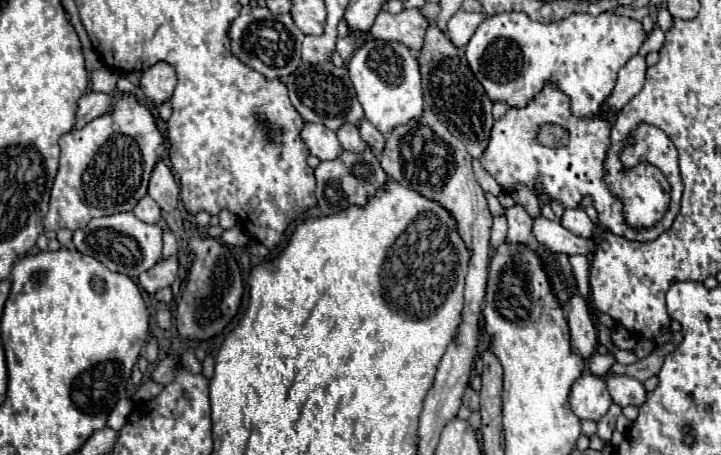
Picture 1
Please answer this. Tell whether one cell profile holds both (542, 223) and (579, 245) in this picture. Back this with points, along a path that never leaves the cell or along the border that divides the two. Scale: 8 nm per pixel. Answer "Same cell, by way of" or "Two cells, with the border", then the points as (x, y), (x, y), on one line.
Same cell, by way of (579, 242)

